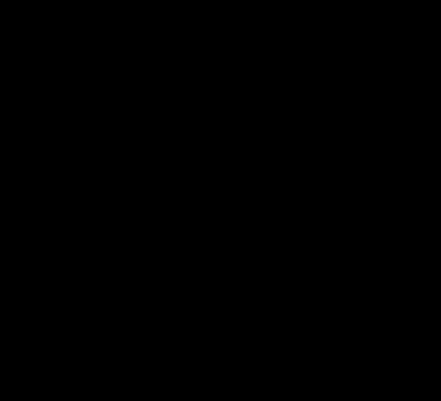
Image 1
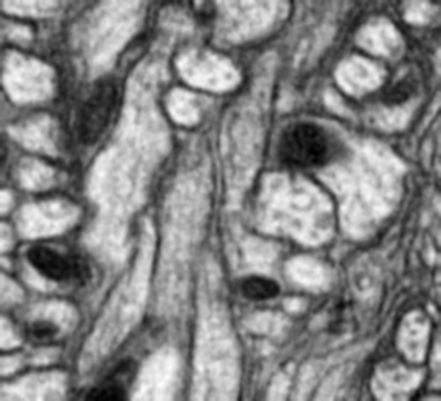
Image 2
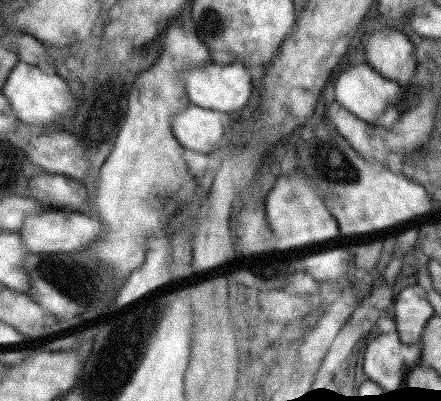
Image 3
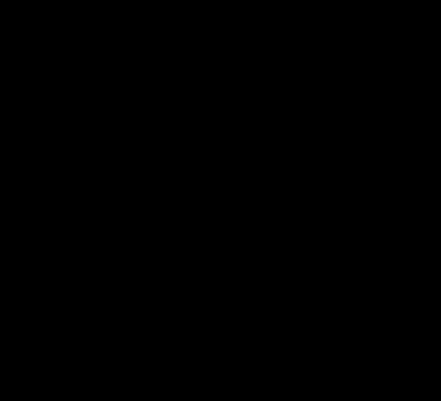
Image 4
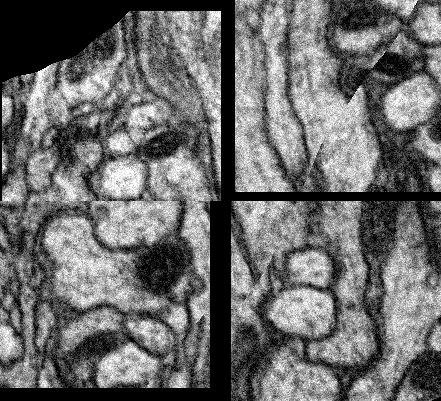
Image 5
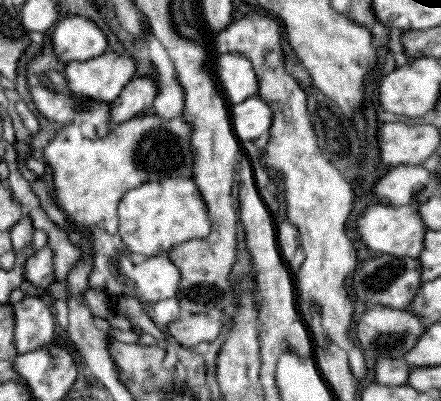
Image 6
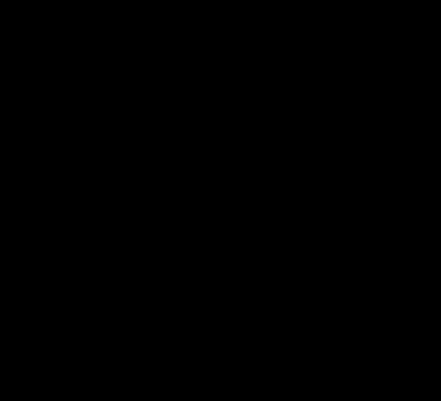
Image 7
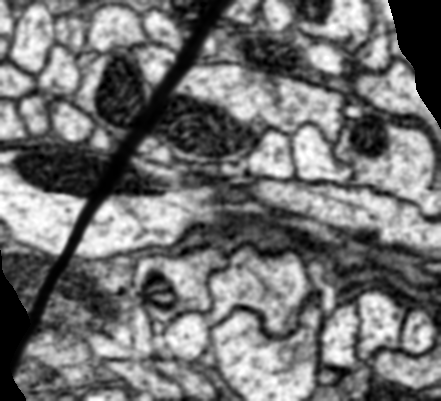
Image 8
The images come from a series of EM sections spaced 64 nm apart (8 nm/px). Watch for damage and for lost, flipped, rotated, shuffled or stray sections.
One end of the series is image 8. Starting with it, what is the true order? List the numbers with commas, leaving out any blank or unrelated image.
8, 3, 2, 6, 5

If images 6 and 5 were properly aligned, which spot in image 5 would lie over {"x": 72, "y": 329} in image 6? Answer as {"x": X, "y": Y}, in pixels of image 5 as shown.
{"x": 22, "y": 142}

